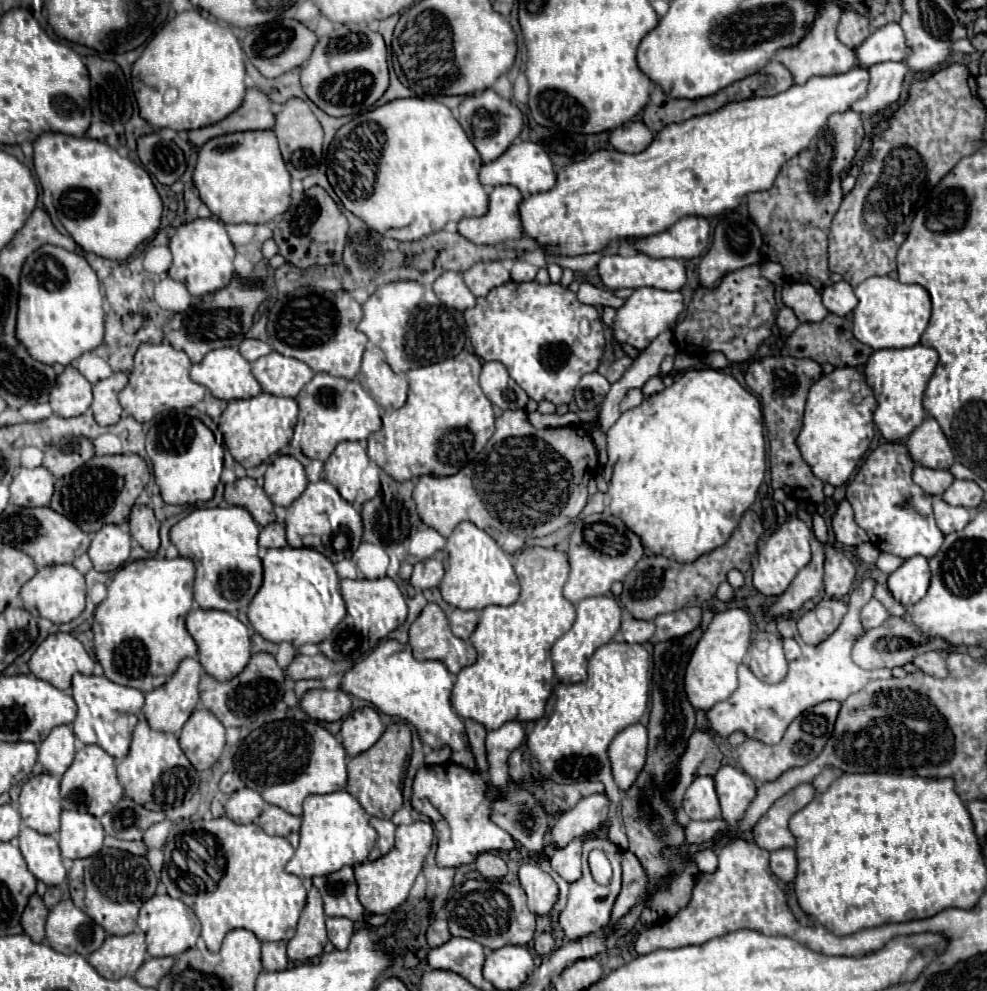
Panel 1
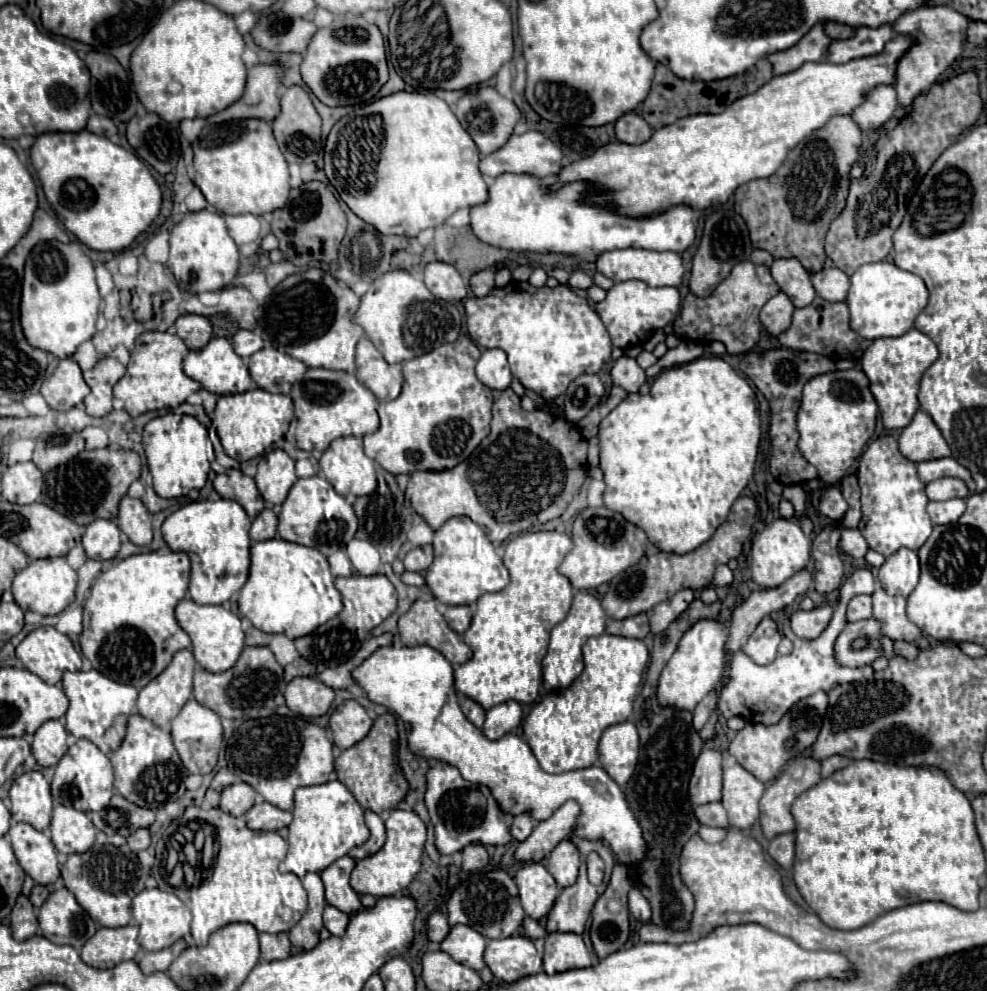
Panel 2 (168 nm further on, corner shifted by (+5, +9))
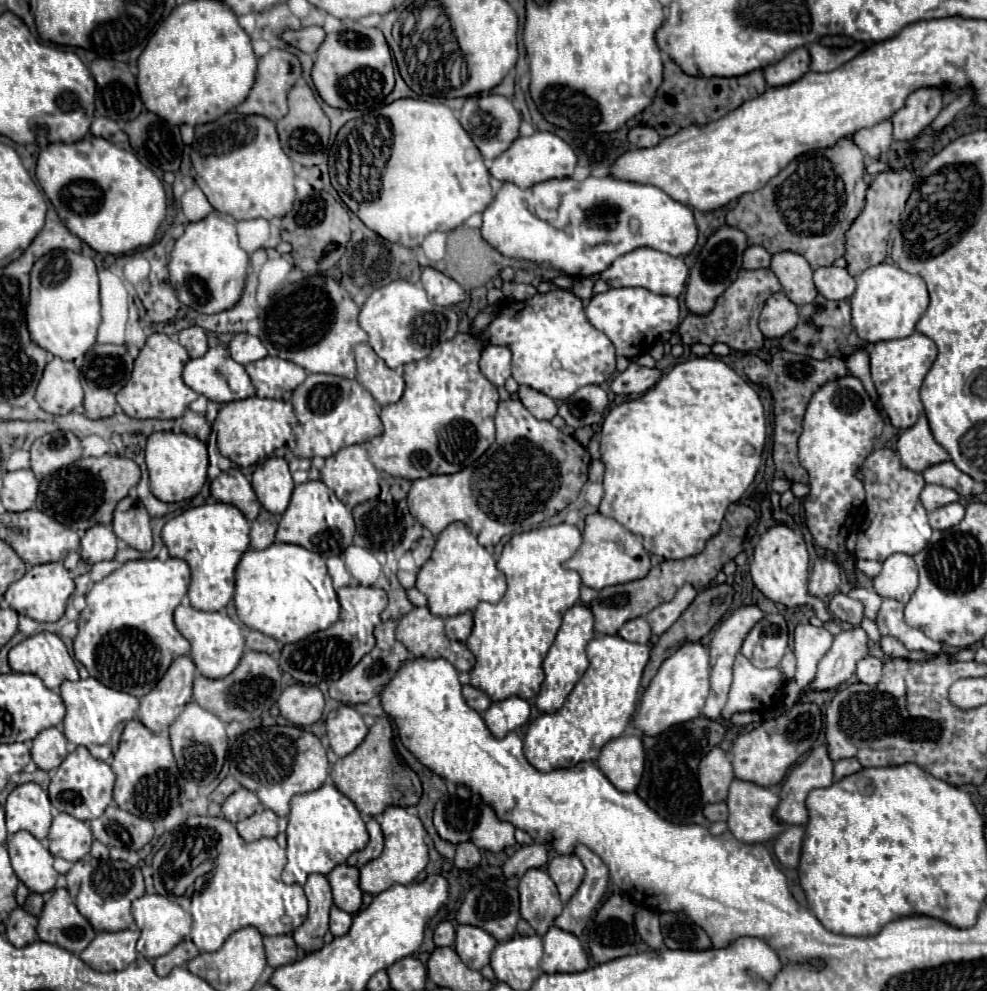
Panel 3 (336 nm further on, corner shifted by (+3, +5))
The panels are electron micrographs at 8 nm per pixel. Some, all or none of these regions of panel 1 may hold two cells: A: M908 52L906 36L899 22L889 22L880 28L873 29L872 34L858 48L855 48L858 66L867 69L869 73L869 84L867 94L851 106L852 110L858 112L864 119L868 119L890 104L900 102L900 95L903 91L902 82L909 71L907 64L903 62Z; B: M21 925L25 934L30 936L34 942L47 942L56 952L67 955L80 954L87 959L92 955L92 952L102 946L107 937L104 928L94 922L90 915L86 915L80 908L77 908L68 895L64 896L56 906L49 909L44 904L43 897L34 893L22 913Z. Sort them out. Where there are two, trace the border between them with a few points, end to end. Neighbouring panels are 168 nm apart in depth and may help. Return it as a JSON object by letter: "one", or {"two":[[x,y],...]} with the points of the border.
{"A":{"two":[[902,61],[880,61],[866,68]]},"B":{"two":[[50,909],[44,926],[44,938],[46,941]]}}

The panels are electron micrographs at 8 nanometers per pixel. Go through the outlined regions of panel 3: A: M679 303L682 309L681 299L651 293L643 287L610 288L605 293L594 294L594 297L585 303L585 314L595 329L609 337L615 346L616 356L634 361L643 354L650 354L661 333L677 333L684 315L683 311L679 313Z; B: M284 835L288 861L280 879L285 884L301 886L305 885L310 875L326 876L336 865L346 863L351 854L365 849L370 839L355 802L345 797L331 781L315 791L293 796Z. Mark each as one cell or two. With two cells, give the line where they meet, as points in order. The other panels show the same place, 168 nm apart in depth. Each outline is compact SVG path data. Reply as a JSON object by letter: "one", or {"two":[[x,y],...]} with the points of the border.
{"A":"one","B":"one"}

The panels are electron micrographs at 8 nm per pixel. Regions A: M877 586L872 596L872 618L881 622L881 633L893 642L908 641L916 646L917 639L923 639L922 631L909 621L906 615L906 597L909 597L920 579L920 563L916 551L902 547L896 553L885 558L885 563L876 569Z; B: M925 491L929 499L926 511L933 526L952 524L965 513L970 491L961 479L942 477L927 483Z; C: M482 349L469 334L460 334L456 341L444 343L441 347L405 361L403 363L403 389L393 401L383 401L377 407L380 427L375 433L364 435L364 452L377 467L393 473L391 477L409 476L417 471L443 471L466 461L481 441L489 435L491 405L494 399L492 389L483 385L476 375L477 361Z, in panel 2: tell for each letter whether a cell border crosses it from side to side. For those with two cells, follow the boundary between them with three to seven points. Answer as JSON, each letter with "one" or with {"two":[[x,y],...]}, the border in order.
{"A":{"two":[[877,585],[891,595],[905,597]]},"B":{"two":[[965,499],[953,497],[939,501],[931,500],[929,502]]},"C":"one"}

